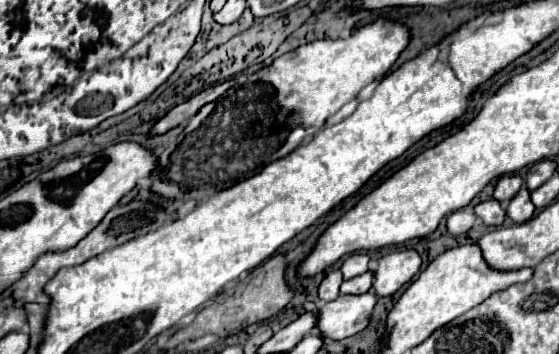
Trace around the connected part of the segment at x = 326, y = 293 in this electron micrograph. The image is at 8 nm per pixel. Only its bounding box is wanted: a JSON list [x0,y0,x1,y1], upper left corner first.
[320,271,342,301]

